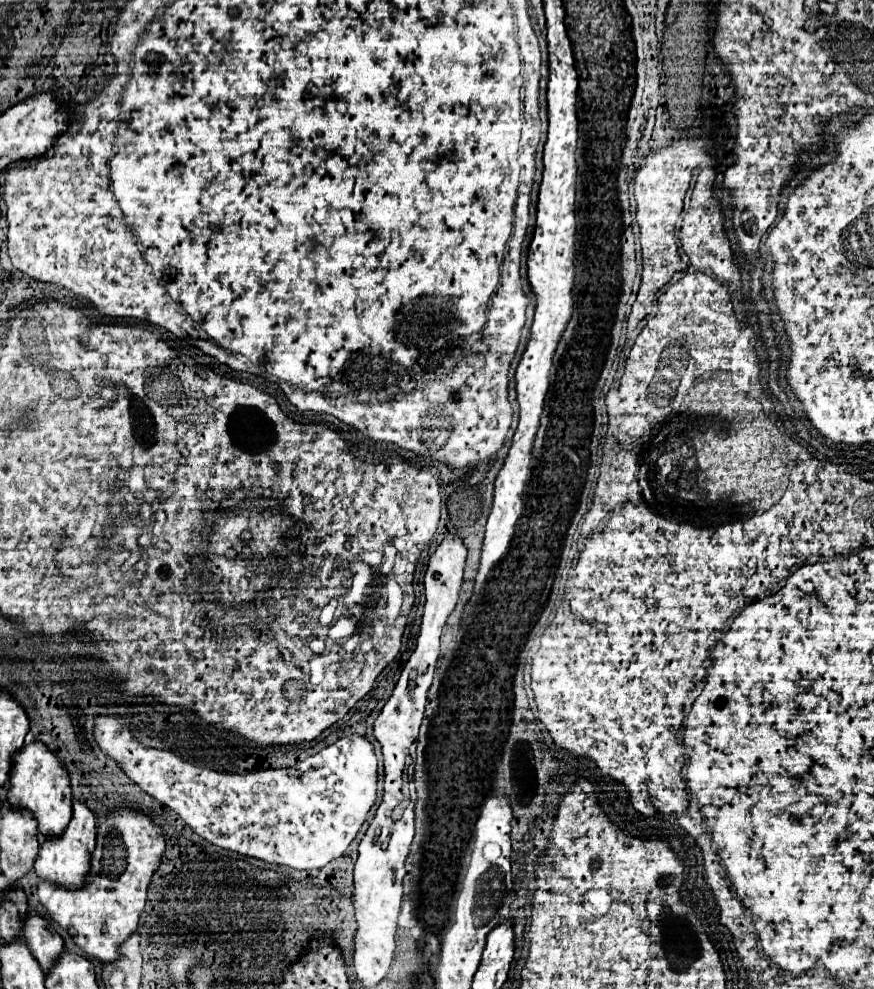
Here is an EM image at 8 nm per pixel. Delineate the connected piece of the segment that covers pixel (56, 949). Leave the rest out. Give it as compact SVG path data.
M28 911L28 921L24 921L24 941L44 971L48 971L64 951L62 937L38 911Z

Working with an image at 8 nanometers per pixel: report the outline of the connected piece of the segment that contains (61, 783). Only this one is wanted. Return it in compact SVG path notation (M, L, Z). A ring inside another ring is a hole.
M32 741L24 745L20 753L12 755L12 773L10 773L10 789L6 793L8 801L14 807L22 807L32 811L38 821L38 831L42 835L62 835L70 821L72 795L70 795L70 777L64 765L56 759L54 751L48 749L42 741Z

